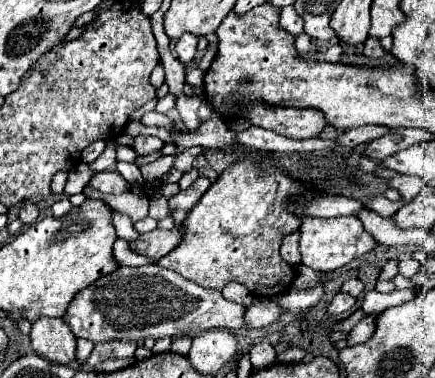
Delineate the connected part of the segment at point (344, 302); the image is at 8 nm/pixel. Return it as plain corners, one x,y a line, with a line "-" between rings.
335,293
335,297
331,299
331,303
329,303
329,307
327,307
327,311
331,313
331,315
335,315
335,313
343,313
343,311
347,311
347,309
351,309
353,305
355,305
355,297
353,295
349,295
349,293

